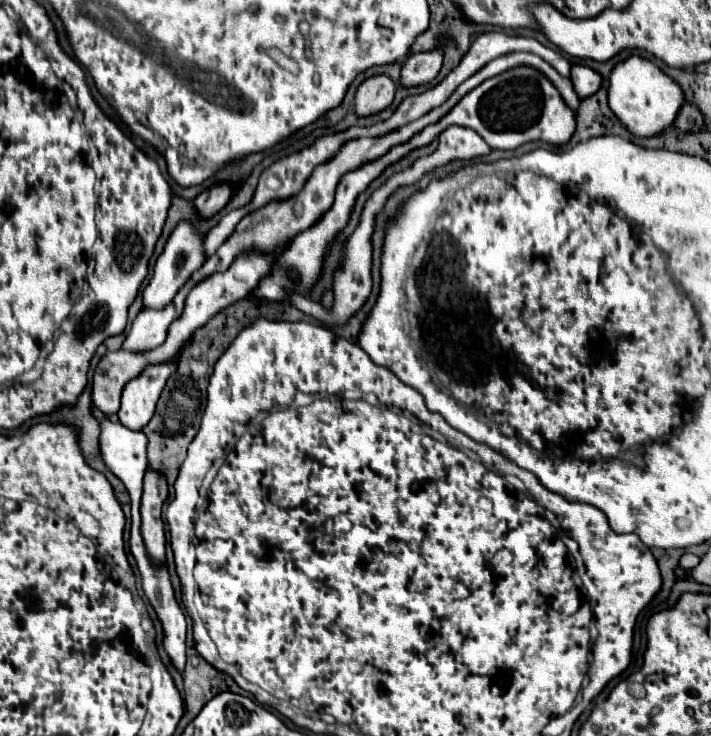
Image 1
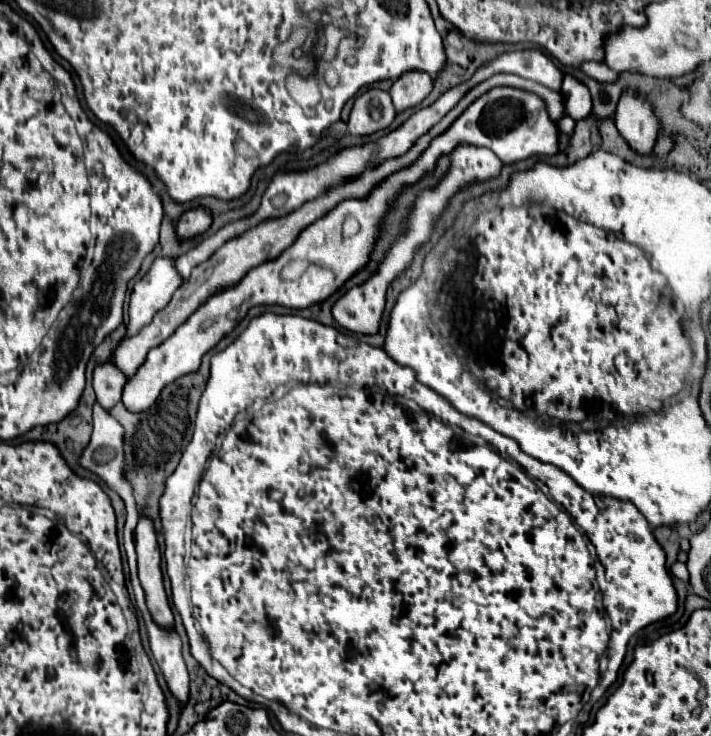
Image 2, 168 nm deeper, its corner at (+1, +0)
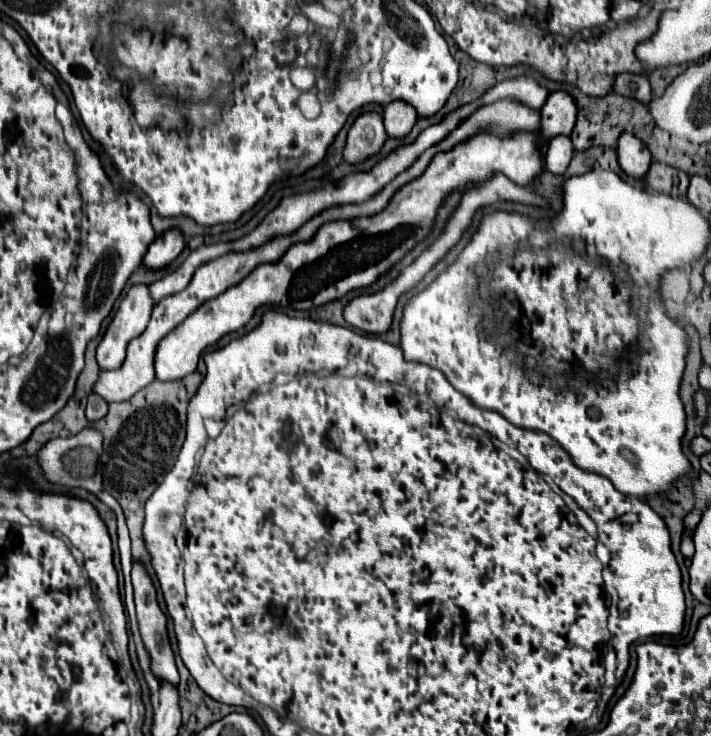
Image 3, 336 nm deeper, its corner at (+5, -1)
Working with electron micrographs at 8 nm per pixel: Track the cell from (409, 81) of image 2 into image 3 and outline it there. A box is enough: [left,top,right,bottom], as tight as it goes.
[383,101,417,137]

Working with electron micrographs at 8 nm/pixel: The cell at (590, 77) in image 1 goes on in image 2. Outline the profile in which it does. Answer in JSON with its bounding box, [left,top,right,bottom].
[561,76,591,122]

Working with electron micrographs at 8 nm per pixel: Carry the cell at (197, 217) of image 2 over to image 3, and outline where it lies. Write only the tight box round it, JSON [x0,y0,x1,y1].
[143,229,185,269]

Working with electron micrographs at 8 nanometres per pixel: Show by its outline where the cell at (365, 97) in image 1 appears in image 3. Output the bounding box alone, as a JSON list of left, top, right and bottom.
[343,111,387,163]

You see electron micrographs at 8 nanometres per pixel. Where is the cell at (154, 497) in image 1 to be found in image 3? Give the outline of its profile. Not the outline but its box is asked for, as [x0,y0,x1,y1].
[131,561,179,685]

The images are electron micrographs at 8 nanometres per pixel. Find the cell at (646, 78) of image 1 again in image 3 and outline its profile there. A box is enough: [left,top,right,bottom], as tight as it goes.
[617,133,651,177]

